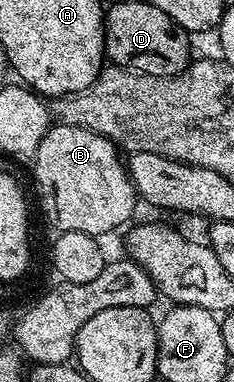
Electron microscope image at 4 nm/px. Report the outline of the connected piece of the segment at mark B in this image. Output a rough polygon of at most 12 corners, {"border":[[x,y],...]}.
{"border":[[50,125],[31,155],[58,231],[117,230],[139,206],[119,147]]}

